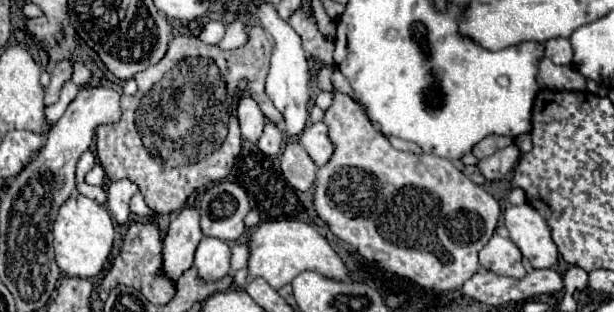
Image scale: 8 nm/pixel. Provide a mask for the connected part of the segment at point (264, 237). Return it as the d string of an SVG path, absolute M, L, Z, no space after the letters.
M273 220L273 222L263 222L257 228L253 228L251 238L249 238L249 274L251 276L261 276L279 290L281 286L289 284L297 274L305 270L313 270L317 274L325 274L325 278L341 278L345 282L351 272L347 270L345 262L339 258L339 254L329 246L329 242L307 222L299 220Z

